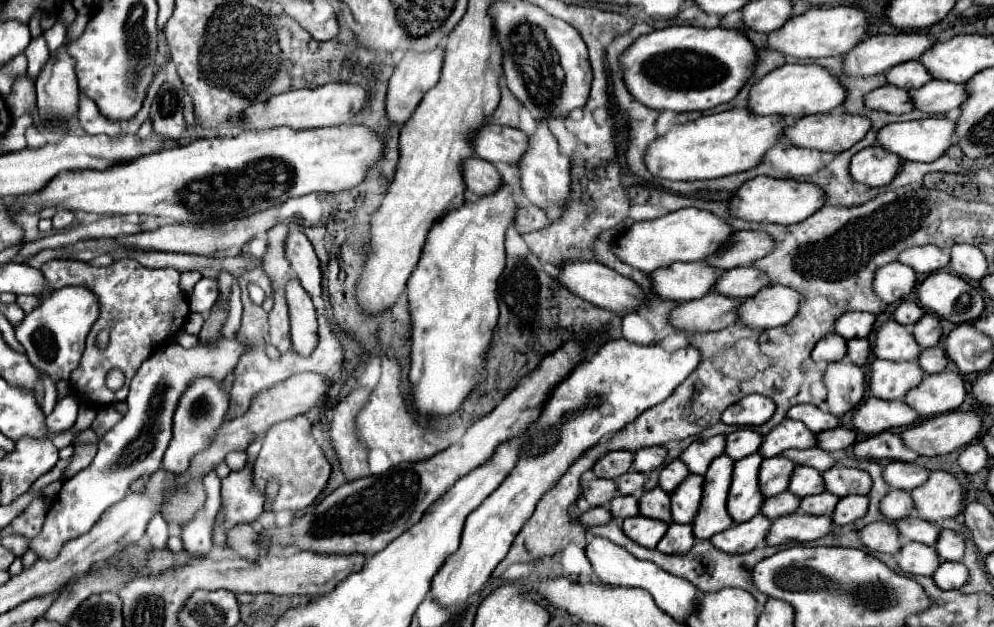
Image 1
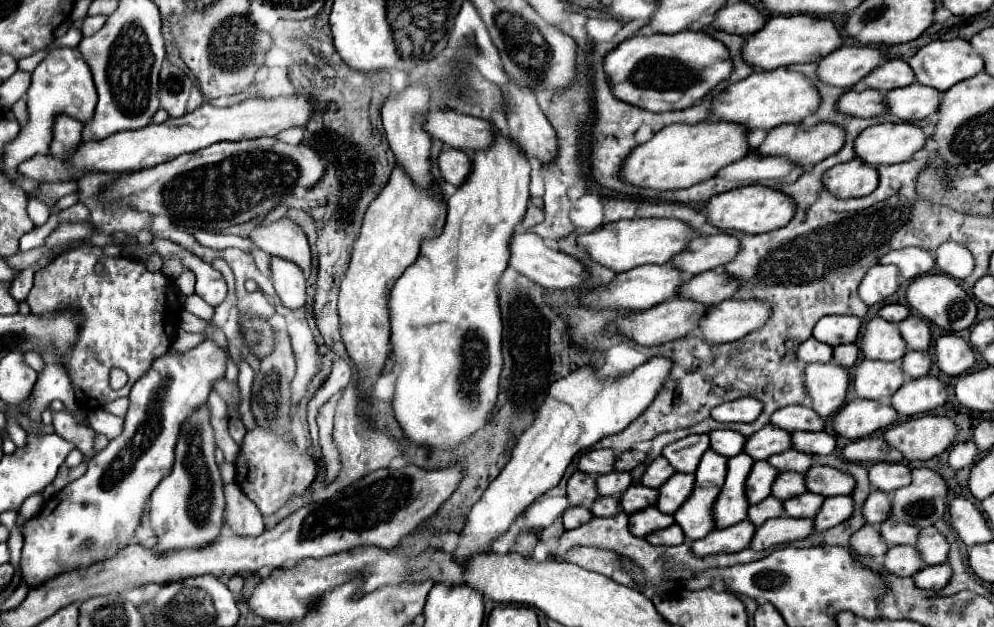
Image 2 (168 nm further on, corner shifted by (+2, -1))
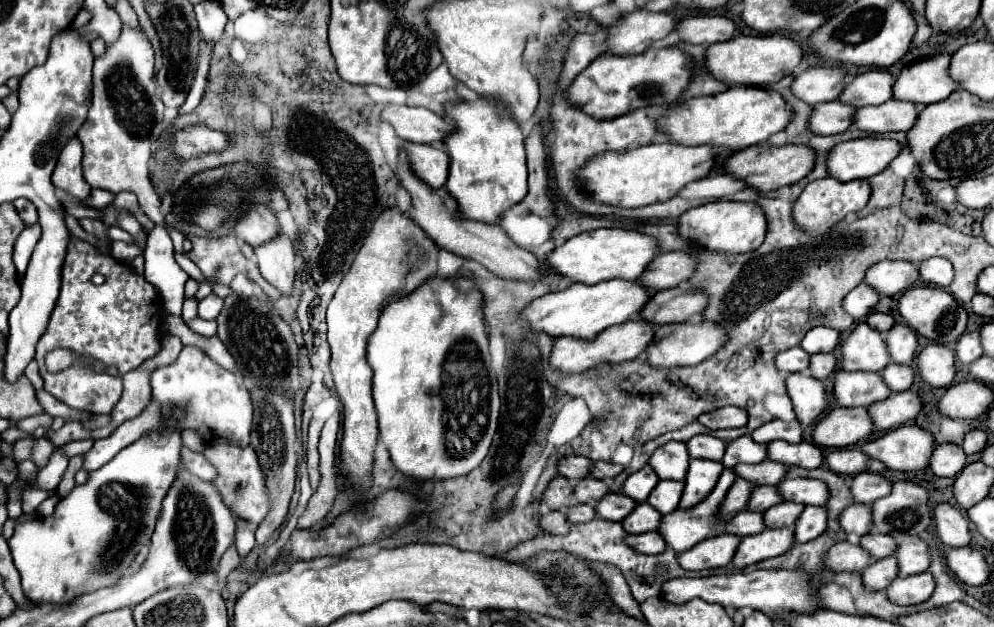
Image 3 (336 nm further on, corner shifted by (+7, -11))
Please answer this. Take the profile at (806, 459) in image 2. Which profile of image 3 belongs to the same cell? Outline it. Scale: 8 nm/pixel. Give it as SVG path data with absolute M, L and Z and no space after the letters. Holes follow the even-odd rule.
M763 460L759 464L739 464L733 470L741 478L751 480L753 484L759 484L759 486L761 484L777 486L787 476L787 468L779 462L773 462L773 460Z

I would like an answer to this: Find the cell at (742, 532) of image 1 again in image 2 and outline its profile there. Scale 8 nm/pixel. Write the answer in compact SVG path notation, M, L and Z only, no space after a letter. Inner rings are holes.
M742 520L730 528L724 530L712 530L708 536L694 540L690 544L692 552L696 556L706 556L706 554L720 554L720 552L740 552L748 548L756 528L750 520Z

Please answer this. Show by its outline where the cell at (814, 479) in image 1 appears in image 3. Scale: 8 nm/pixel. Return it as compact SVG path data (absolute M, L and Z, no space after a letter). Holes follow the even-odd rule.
M755 486L751 492L751 500L749 500L749 510L753 512L765 512L771 506L783 502L783 496L779 494L777 486Z

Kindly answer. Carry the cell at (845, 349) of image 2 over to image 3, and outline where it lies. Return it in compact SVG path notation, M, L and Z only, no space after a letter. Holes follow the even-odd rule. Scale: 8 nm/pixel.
M813 354L811 356L811 374L819 380L825 380L835 372L837 360L833 354Z

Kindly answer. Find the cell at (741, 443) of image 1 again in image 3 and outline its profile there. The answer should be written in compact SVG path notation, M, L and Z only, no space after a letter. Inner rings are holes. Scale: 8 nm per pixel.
M699 434L699 436L693 436L687 442L687 448L689 448L691 458L703 458L703 460L721 462L723 450L727 448L727 444L721 438L715 438L711 434Z

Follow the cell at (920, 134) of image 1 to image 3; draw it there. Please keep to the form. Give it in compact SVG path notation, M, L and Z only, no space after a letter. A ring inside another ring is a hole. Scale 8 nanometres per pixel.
M859 138L837 144L829 152L827 168L833 178L841 182L855 178L871 178L883 172L891 160L899 156L903 146L887 138Z

